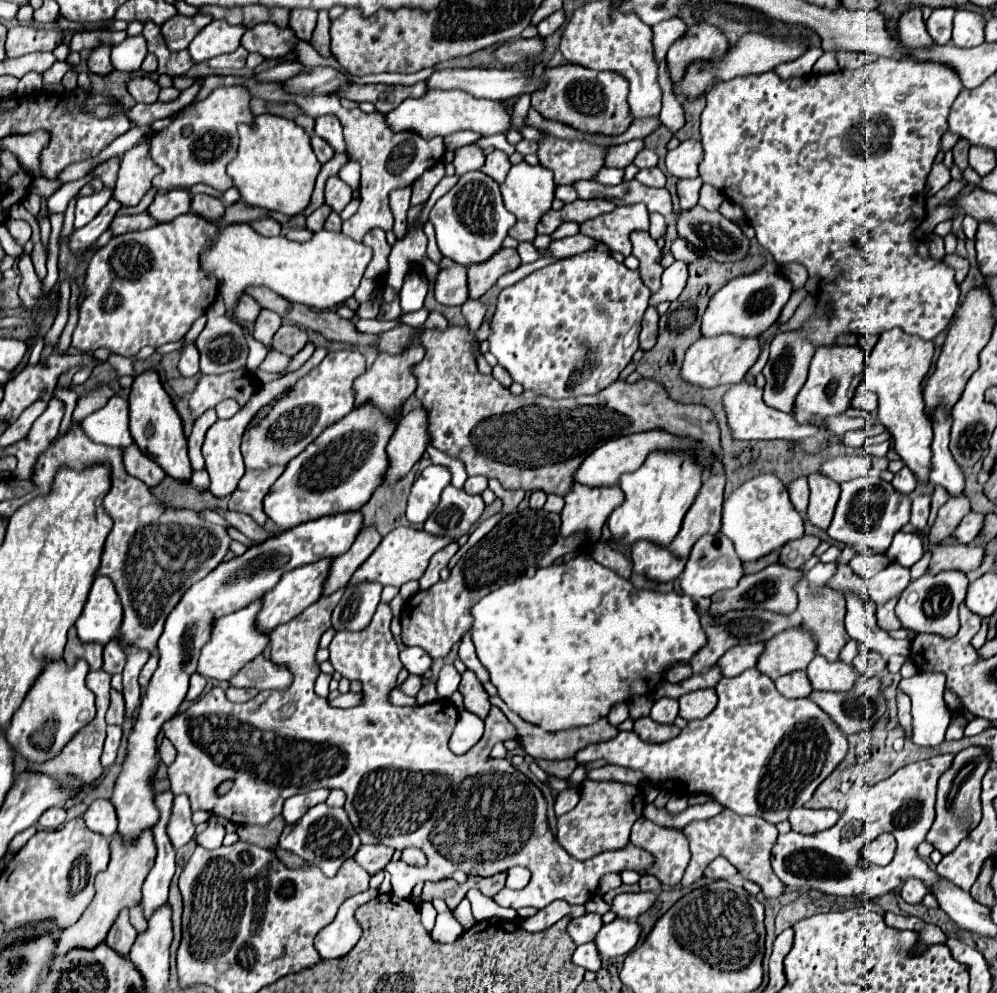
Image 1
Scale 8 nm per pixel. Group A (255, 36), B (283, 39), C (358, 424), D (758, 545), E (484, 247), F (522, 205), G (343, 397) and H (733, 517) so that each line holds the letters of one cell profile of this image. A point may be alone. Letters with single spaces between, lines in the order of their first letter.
A B
C
D H
E
F
G

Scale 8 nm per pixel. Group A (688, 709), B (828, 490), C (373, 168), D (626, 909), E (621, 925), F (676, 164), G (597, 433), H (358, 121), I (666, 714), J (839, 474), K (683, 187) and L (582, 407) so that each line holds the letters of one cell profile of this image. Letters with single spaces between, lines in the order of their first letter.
A
B
C H
D
E
F
G L
I
J
K

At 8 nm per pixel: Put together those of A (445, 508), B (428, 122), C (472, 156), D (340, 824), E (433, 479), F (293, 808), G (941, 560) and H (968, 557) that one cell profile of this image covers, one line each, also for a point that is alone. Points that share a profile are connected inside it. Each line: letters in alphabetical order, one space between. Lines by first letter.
A
B
C
D
E
F
G H

